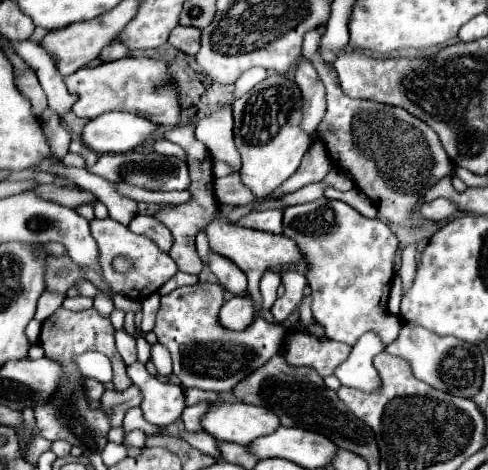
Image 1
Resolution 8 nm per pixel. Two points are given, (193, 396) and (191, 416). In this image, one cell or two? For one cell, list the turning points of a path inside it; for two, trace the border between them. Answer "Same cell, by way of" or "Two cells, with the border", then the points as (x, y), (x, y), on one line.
Two cells, with the border (187, 406), (196, 405), (197, 403), (200, 403), (202, 401), (209, 401), (212, 404)

